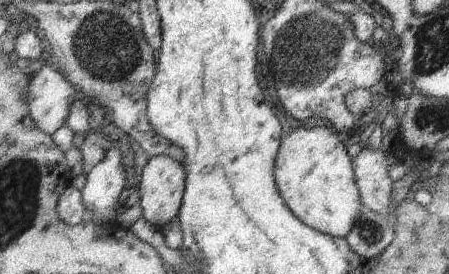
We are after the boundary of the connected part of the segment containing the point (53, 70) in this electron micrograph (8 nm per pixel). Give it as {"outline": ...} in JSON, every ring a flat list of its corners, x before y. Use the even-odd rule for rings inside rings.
{"outline":[[47,63,32,79,29,104,33,118,42,131,53,136,69,123,78,87,54,63]]}

